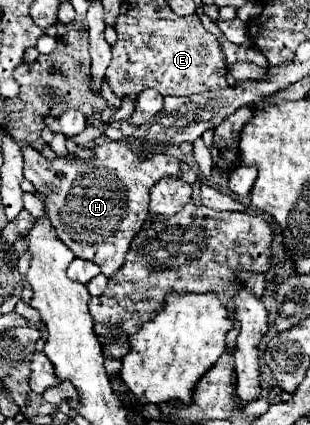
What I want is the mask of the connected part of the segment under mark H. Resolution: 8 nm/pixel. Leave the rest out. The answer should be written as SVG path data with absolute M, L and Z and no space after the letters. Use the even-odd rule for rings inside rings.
M119 142L95 146L95 158L91 160L47 160L29 144L21 146L21 152L25 158L25 178L35 184L37 192L49 198L45 210L59 238L75 256L95 262L105 276L115 274L123 266L129 244L145 222L151 186L159 178L181 174L177 158L167 154L153 154L153 158L145 158ZM77 174L79 188L75 186Z

